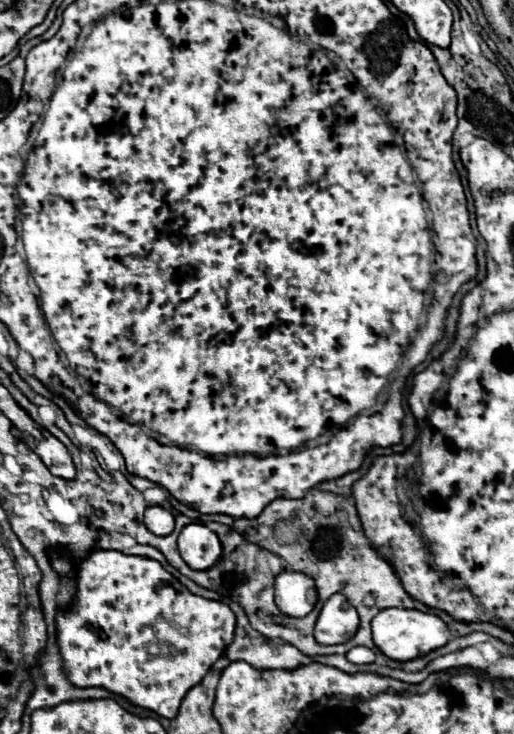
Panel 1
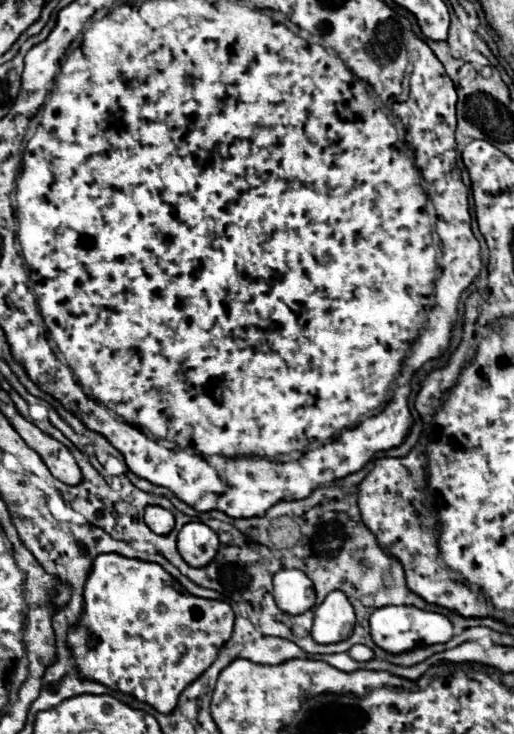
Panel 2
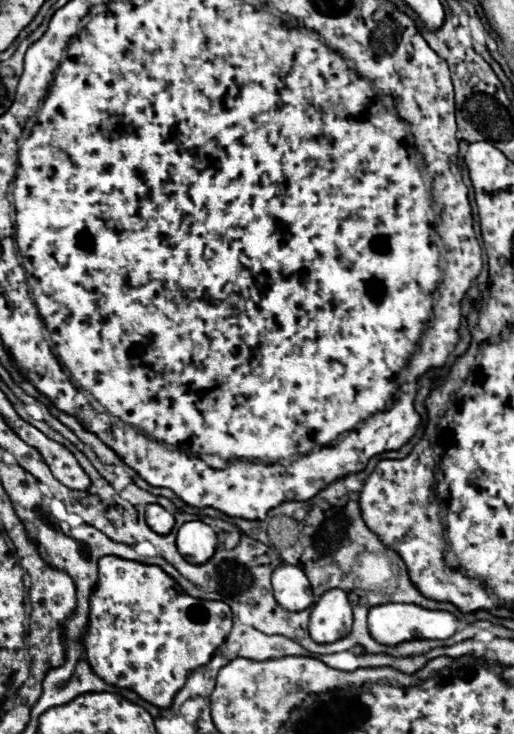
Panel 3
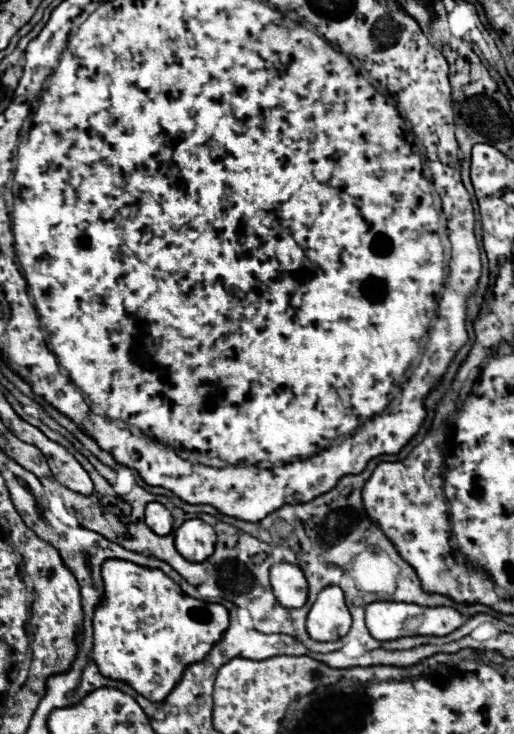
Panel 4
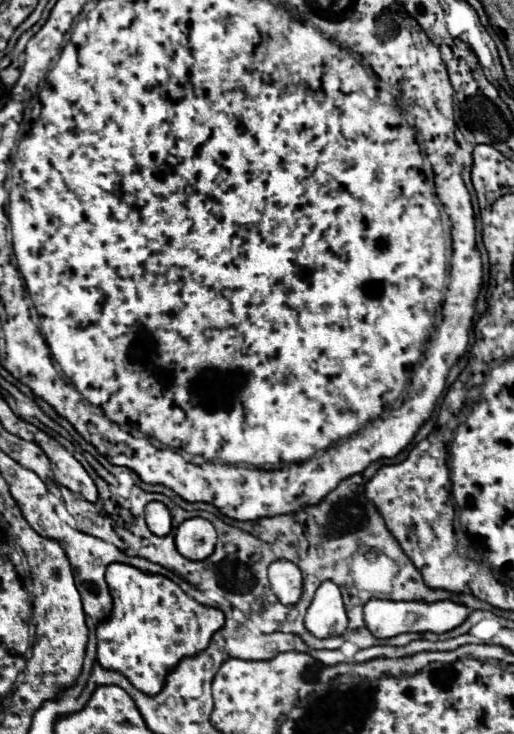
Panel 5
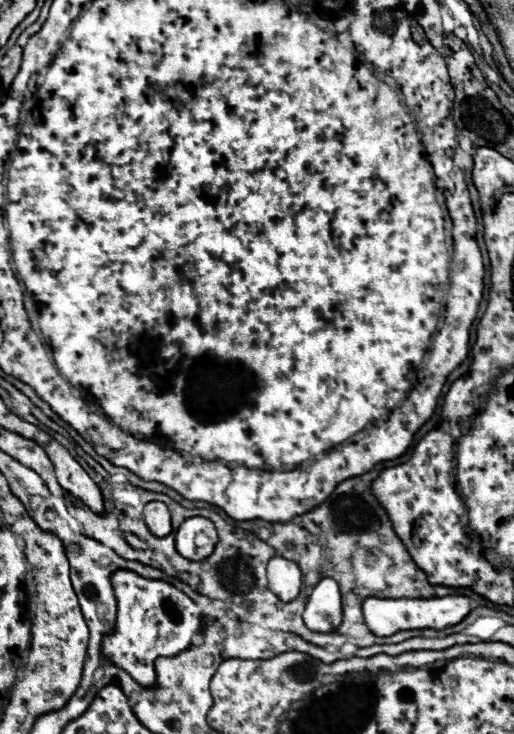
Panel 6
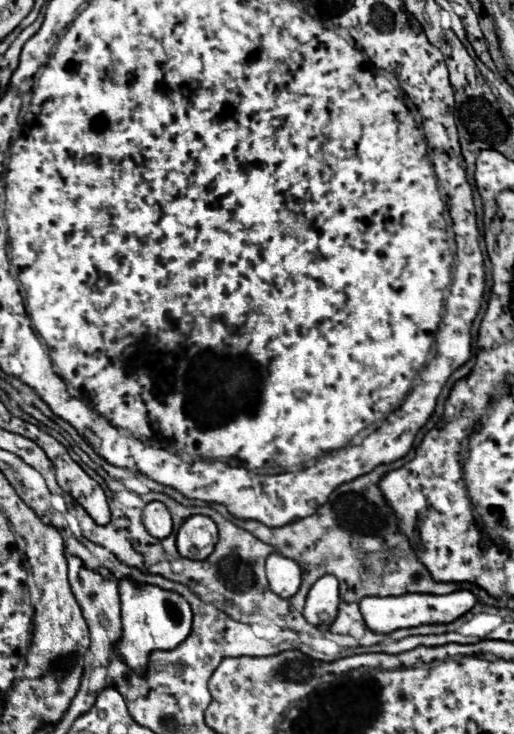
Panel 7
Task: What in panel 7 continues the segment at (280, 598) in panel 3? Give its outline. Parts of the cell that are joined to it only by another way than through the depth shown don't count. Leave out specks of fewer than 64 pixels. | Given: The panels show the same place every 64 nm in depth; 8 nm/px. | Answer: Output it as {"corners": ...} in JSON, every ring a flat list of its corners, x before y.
{"corners":[[272,552,266,560,266,576,274,594,282,598,292,598,300,588,302,570,294,560]]}

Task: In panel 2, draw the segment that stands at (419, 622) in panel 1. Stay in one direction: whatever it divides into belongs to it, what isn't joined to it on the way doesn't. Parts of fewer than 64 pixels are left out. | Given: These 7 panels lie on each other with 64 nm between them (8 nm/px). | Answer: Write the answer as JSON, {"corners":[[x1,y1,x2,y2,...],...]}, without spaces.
{"corners":[[384,606,370,616,370,634,374,644,378,644,388,654,404,654,418,646,444,644,454,636,450,620,438,612,426,612,414,606]]}

